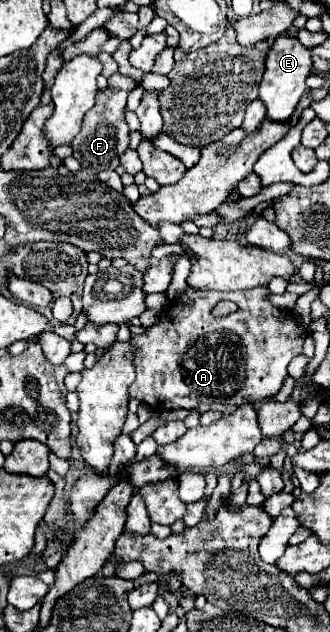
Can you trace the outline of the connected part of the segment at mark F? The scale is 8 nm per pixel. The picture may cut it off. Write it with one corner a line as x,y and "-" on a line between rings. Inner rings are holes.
112,75
108,79
108,87
96,95
96,105
84,115
82,129
72,141
74,149
74,159
80,161
82,169
116,169
120,163
120,153
126,151
128,147
128,125
124,121
124,107
126,107
126,97
128,91
134,89
138,83
130,77
124,75

